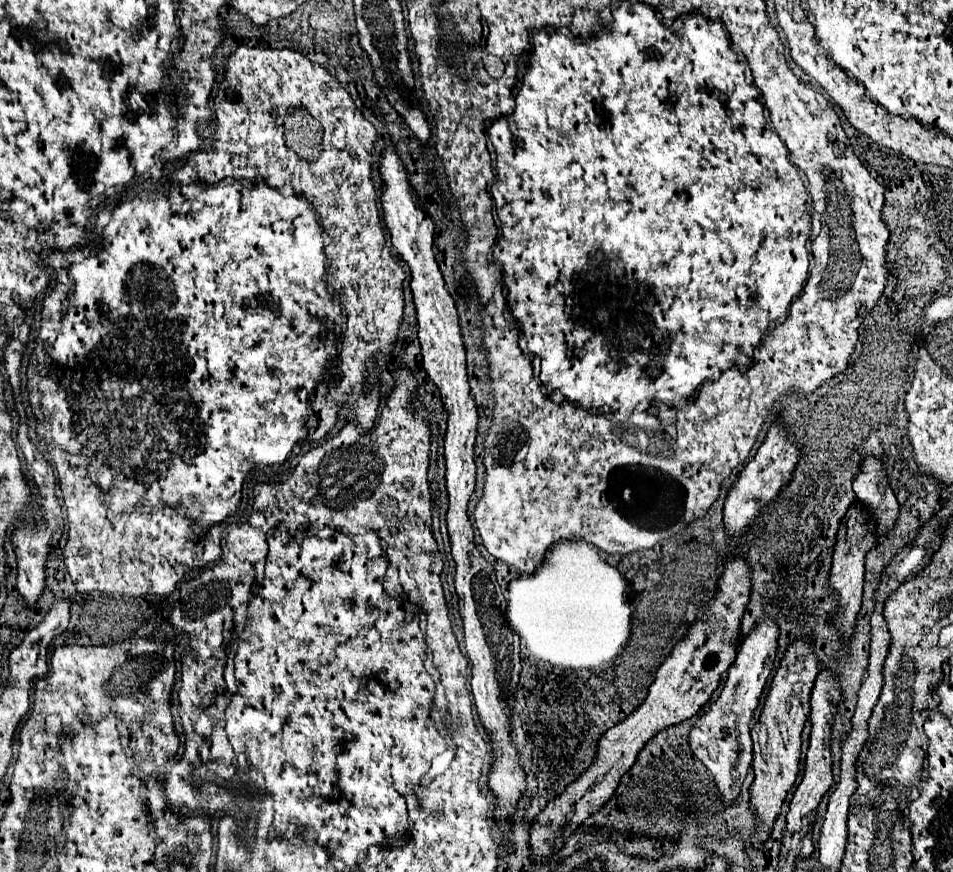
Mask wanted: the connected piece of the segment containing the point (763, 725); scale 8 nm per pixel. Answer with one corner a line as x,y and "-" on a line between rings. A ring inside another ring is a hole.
797,638
789,646
771,682
771,690
765,698
759,722
750,730
753,741
755,780
749,788
749,794
751,794
751,810
755,814
755,824
757,824
755,834
751,836
753,850
763,848
763,844
769,840
773,824
783,810
787,792
795,784
795,778
799,772
799,756
801,756
801,730
811,712
809,698
811,698
811,690
817,674
819,674
817,658
811,650
811,644
803,638

